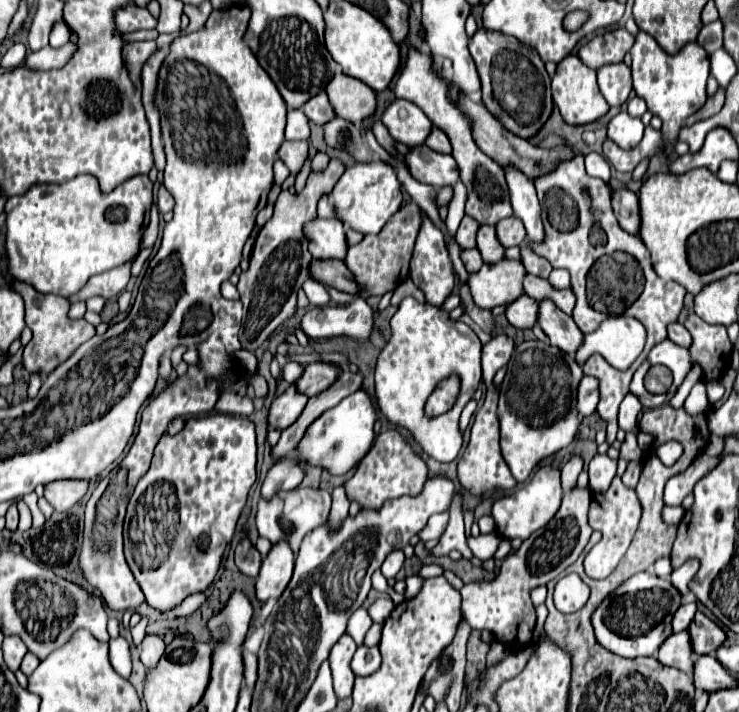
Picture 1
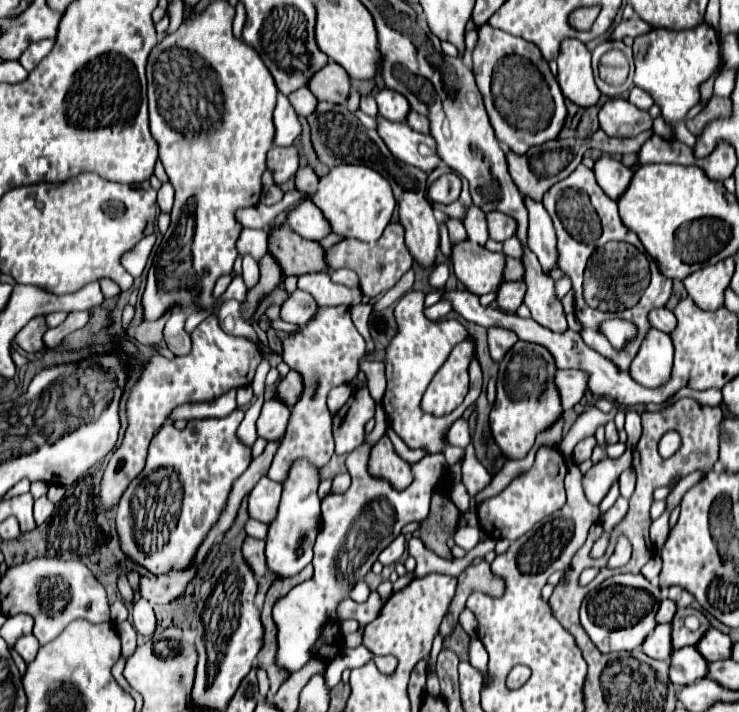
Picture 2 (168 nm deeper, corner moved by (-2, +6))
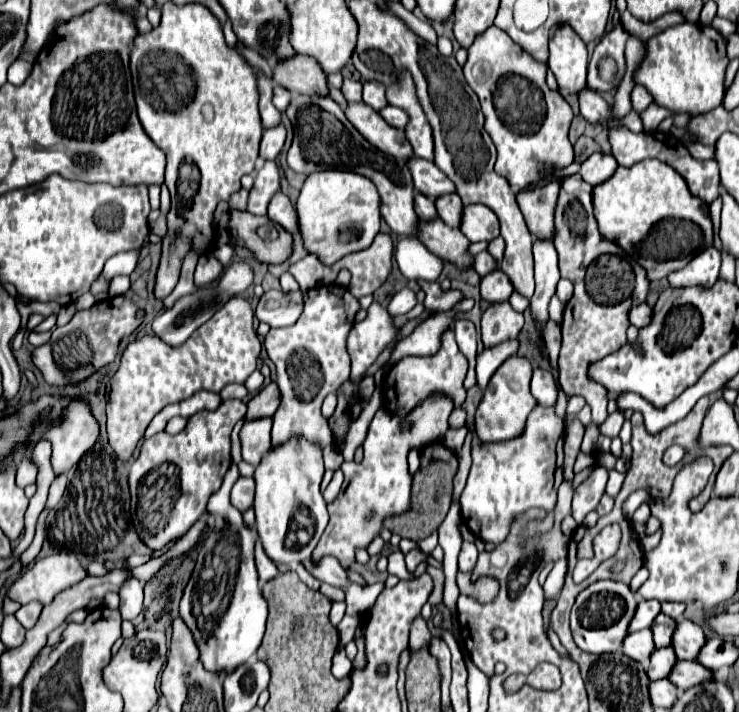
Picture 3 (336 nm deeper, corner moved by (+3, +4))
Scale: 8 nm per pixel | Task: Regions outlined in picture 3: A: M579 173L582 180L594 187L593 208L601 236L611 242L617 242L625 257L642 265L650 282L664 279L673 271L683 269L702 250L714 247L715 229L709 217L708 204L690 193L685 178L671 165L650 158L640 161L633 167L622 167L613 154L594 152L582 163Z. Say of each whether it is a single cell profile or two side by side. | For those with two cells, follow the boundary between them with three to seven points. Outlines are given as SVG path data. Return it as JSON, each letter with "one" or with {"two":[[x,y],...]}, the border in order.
{"A":{"two":[[619,165],[611,176],[594,188]]}}

